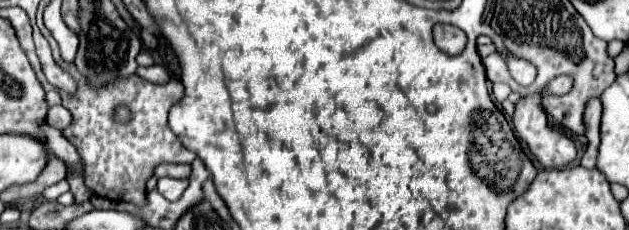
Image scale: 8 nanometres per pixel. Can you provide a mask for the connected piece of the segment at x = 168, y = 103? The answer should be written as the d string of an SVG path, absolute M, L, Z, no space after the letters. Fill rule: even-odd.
M65 66L65 70L75 76L79 88L75 96L61 92L61 104L73 116L63 136L77 148L85 186L93 194L145 206L145 184L159 164L185 164L195 160L195 154L181 144L181 140L171 132L167 124L167 114L171 106L183 98L183 84L179 80L153 84L133 74L127 78L117 78L103 88L93 88L89 86L87 78L77 72L75 66ZM121 106L127 106L131 112L131 118L127 122L115 120L115 112Z

